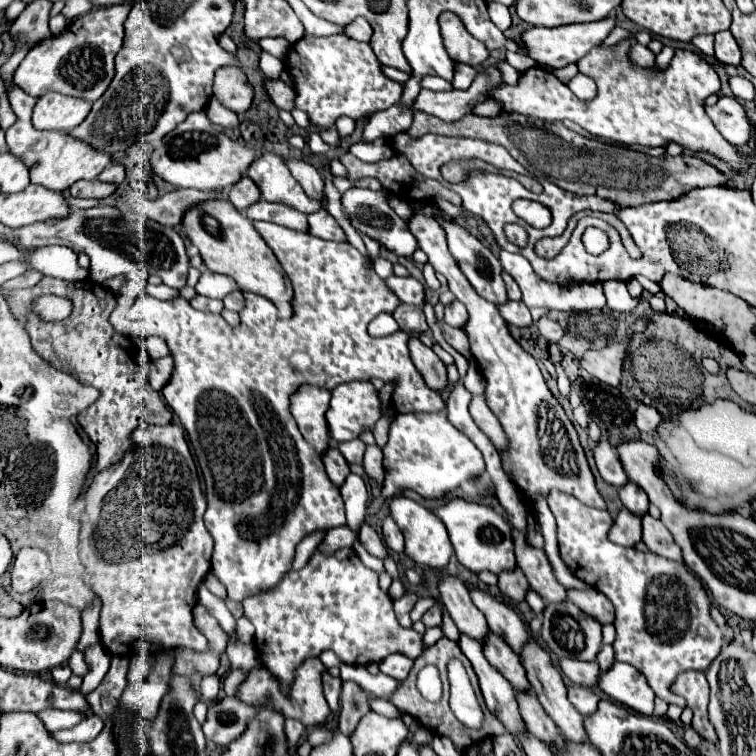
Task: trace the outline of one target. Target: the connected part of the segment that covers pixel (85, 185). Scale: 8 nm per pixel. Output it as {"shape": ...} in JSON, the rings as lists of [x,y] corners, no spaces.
{"shape":[[[79,180],[69,188],[73,198],[107,198],[117,190],[115,184],[103,184],[99,180]]]}

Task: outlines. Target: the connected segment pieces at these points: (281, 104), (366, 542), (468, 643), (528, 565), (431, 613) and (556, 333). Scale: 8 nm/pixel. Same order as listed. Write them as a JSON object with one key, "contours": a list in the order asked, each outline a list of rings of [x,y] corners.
{"contours":[[[[265,80],[265,88],[273,100],[273,104],[281,110],[293,110],[295,104],[293,104],[293,88],[285,86],[281,80]]],[[[363,522],[363,524],[361,524],[359,540],[361,540],[361,544],[363,544],[373,556],[377,556],[377,558],[383,558],[383,556],[387,554],[387,548],[383,546],[379,534],[373,530],[373,526],[371,526],[369,522]]],[[[459,636],[459,648],[473,664],[487,708],[505,724],[509,734],[517,736],[523,728],[523,720],[517,712],[517,700],[511,684],[501,676],[501,672],[497,672],[497,668],[493,668],[485,660],[483,648],[481,644],[477,644],[477,640],[469,640],[469,636]]],[[[513,530],[513,542],[515,542],[515,554],[517,554],[517,564],[521,566],[521,570],[525,572],[529,586],[539,592],[539,596],[547,602],[561,602],[567,600],[567,592],[565,588],[559,584],[559,580],[555,578],[553,566],[547,560],[543,550],[531,548],[525,542],[525,534],[523,532],[515,532]]],[[[437,606],[429,608],[429,610],[427,610],[425,614],[423,614],[421,622],[425,624],[425,628],[433,628],[433,626],[441,626],[441,612],[439,612],[439,608],[437,608]]],[[[543,316],[539,320],[539,332],[543,338],[547,338],[549,342],[557,342],[561,336],[563,336],[563,330],[561,326],[555,322],[555,320],[549,320],[547,316]]]]}

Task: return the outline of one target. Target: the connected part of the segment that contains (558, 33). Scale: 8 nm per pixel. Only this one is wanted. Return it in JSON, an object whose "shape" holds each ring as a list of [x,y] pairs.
{"shape":[[[609,14],[605,20],[589,24],[567,24],[561,28],[529,28],[527,32],[523,32],[523,44],[535,62],[547,64],[551,68],[565,68],[569,62],[579,62],[585,54],[589,54],[591,48],[601,46],[615,26],[617,16]]]}

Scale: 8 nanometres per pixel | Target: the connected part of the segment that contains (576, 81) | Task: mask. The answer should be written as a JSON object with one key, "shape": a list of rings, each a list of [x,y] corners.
{"shape":[[[579,72],[575,78],[571,78],[571,80],[567,82],[567,86],[571,88],[571,92],[573,92],[579,100],[591,100],[591,98],[595,96],[595,92],[597,92],[595,82],[593,82],[589,76],[581,74],[581,72]]]}

